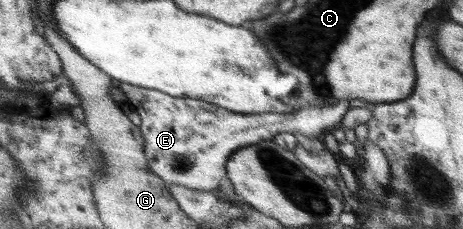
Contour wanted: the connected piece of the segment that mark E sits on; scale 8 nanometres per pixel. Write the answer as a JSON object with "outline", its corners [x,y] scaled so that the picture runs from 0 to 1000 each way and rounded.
{"outline":[[[268,358],[255,384],[270,410],[305,511],[302,576],[311,607],[311,668],[324,742],[354,795],[393,808],[430,834],[469,834],[488,764],[490,699],[521,655],[564,611],[587,611],[607,576],[652,581],[695,603],[708,568],[728,555],[756,480],[760,432],[739,432],[719,459],[672,467],[663,459],[618,498],[577,489],[523,498],[495,485],[436,432],[382,428],[348,397],[322,393]]]}

